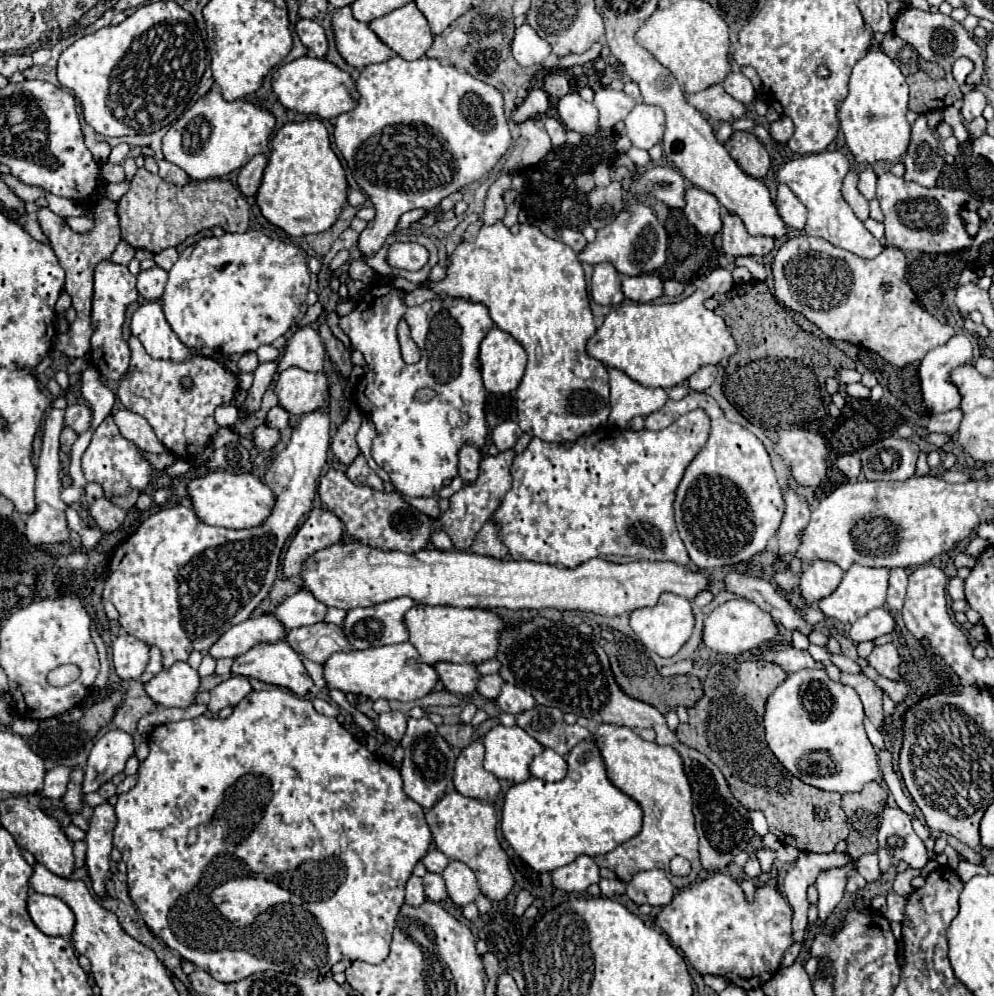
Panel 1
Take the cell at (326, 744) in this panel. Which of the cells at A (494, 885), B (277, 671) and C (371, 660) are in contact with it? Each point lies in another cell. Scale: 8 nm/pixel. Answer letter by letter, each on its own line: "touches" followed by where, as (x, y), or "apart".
A: touches (429, 828)
B: touches (289, 690)
C: apart

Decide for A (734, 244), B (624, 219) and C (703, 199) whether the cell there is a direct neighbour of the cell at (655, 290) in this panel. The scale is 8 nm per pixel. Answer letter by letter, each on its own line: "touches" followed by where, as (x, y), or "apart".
A: apart
B: touches (637, 275)
C: apart

